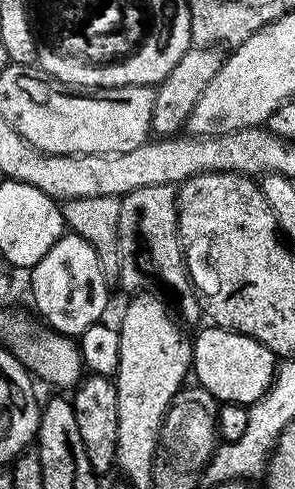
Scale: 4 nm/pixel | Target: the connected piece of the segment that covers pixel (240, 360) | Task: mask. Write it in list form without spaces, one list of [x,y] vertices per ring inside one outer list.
[[[218,326],[206,327],[193,336],[193,376],[199,379],[198,387],[209,390],[209,394],[225,404],[257,403],[275,380],[276,356],[269,346],[261,346],[261,342],[245,334]]]

